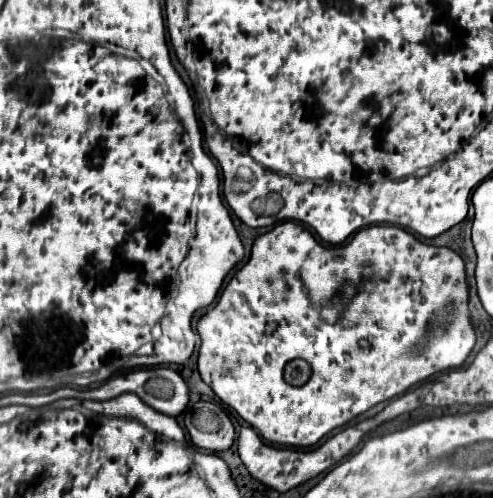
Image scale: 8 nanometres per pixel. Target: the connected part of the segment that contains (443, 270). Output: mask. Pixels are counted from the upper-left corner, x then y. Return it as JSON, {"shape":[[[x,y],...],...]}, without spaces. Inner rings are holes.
{"shape":[[[295,222],[277,224],[271,232],[255,240],[251,258],[247,260],[245,268],[241,268],[231,278],[231,282],[221,292],[217,306],[213,306],[197,324],[197,332],[201,336],[197,366],[203,382],[207,382],[211,390],[245,422],[249,422],[267,442],[295,448],[315,446],[331,430],[351,422],[375,404],[401,396],[407,388],[425,378],[431,378],[433,374],[449,368],[459,368],[473,350],[475,330],[469,322],[465,264],[453,250],[423,244],[397,226],[375,226],[357,232],[355,238],[351,238],[349,242],[349,256],[341,260],[341,268],[345,268],[345,276],[353,276],[353,280],[375,280],[385,286],[389,290],[389,304],[373,304],[373,308],[365,312],[365,320],[361,320],[357,328],[329,328],[329,324],[317,324],[317,328],[301,328],[293,312],[285,312],[279,308],[279,300],[281,304],[285,304],[285,286],[279,286],[285,282],[287,276],[287,272],[281,274],[281,266],[285,270],[285,262],[279,262],[285,260],[283,248],[319,248],[321,256],[321,244],[313,238],[309,230]],[[265,248],[271,248],[271,258],[267,258],[269,268],[265,268]],[[295,358],[303,358],[311,366],[311,378],[301,388],[289,386],[283,380],[285,364]]]}

